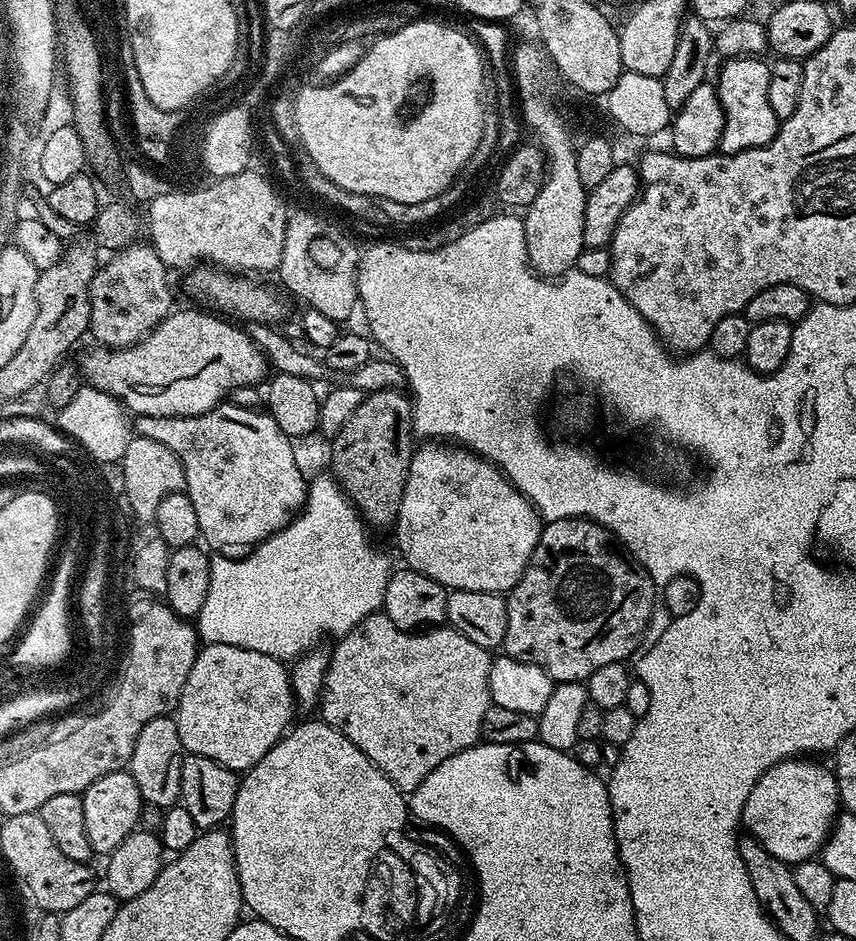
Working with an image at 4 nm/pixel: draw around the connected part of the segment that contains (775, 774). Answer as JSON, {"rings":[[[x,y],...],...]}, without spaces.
{"rings":[[[812,758],[778,762],[758,778],[742,809],[742,824],[774,858],[789,866],[813,859],[823,849],[832,825],[836,823],[840,791],[831,767],[823,768]]]}

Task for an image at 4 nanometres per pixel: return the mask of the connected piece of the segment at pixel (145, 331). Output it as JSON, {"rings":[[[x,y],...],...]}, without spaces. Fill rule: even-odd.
{"rings":[[[132,242],[101,263],[90,290],[90,336],[105,348],[129,348],[149,336],[173,311],[169,269],[148,242]]]}

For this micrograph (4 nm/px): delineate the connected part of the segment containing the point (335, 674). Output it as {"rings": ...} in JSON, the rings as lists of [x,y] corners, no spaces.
{"rings":[[[378,611],[362,618],[362,622],[354,626],[354,630],[339,637],[335,644],[336,649],[333,647],[328,657],[324,690],[320,694],[318,705],[319,715],[324,723],[330,725],[331,728],[338,729],[341,736],[350,738],[350,742],[354,742],[354,746],[358,746],[358,750],[362,750],[362,754],[366,754],[366,758],[370,758],[370,762],[374,762],[374,766],[378,766],[378,770],[382,770],[382,774],[386,774],[386,778],[390,778],[390,782],[394,782],[401,792],[405,794],[415,792],[417,786],[426,778],[426,774],[442,766],[446,758],[472,747],[481,739],[482,717],[485,716],[488,707],[493,704],[490,698],[490,666],[493,657],[489,649],[470,642],[466,634],[462,634],[451,626],[436,626],[431,630],[405,630],[394,626],[394,622],[390,622],[390,618],[385,616],[383,611]]]}

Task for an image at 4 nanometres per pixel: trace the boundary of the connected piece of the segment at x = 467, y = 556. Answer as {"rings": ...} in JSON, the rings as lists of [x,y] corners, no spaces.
{"rings":[[[428,442],[425,444],[428,444],[425,448],[417,447],[413,451],[410,470],[406,478],[406,486],[402,494],[402,502],[398,506],[398,514],[394,521],[396,544],[400,547],[400,556],[404,559],[403,563],[407,567],[413,568],[416,572],[421,572],[430,578],[434,578],[434,582],[438,582],[442,587],[449,590],[482,590],[483,592],[499,592],[501,594],[511,592],[515,584],[522,578],[522,574],[534,554],[534,546],[538,546],[538,538],[540,537],[540,529],[542,527],[540,513],[521,494],[519,488],[515,488],[505,478],[504,473],[491,460],[483,456],[478,456],[475,452],[463,446],[449,446],[444,442]]]}

